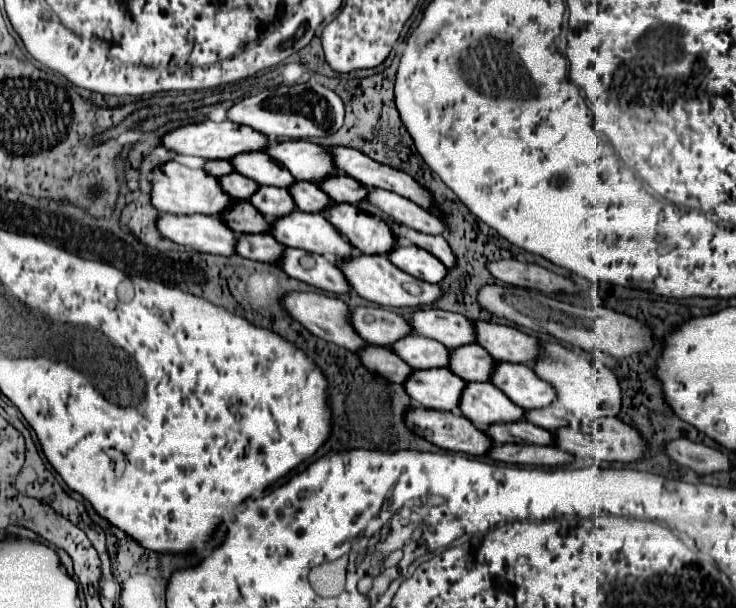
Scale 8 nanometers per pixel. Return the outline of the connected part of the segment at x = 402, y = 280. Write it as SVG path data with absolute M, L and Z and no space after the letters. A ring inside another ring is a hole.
M379 254L379 256L353 256L351 260L345 260L345 264L341 264L341 270L345 274L345 278L349 280L351 288L361 296L367 298L379 306L389 306L389 308L423 308L423 306L431 306L435 300L441 298L441 288L433 286L429 282L419 282L417 278L401 272L395 264L391 264L391 260L387 260L387 256ZM411 284L419 284L423 288L423 294L415 296L409 292Z

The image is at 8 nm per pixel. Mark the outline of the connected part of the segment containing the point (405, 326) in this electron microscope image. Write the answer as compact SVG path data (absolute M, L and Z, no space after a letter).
M353 308L351 324L361 338L377 346L391 346L413 334L409 320L387 308Z

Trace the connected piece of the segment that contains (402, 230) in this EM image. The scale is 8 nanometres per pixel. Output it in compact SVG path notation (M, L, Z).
M391 224L391 228L399 238L407 236L415 246L421 246L427 252L431 252L433 256L437 256L447 268L457 264L457 258L453 256L453 250L449 248L449 244L447 244L447 240L443 236L427 236L427 234L421 234L417 230L411 230L407 226L401 226L401 224Z

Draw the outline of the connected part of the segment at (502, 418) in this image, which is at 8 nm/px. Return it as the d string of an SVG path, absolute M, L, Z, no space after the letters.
M469 382L461 398L461 412L473 420L479 430L489 428L491 424L525 420L525 408L513 404L509 396L505 396L505 392L491 382Z

